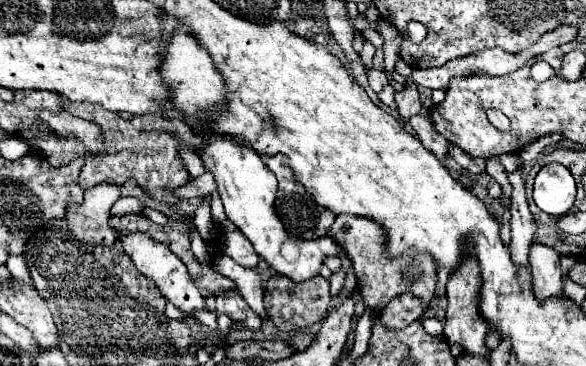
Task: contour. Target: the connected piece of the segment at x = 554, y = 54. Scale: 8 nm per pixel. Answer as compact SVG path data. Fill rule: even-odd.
M551 48L549 52L545 52L545 54L537 56L535 60L545 60L551 68L559 70L559 64L561 64L561 60L563 60L563 52L561 52L561 48Z

